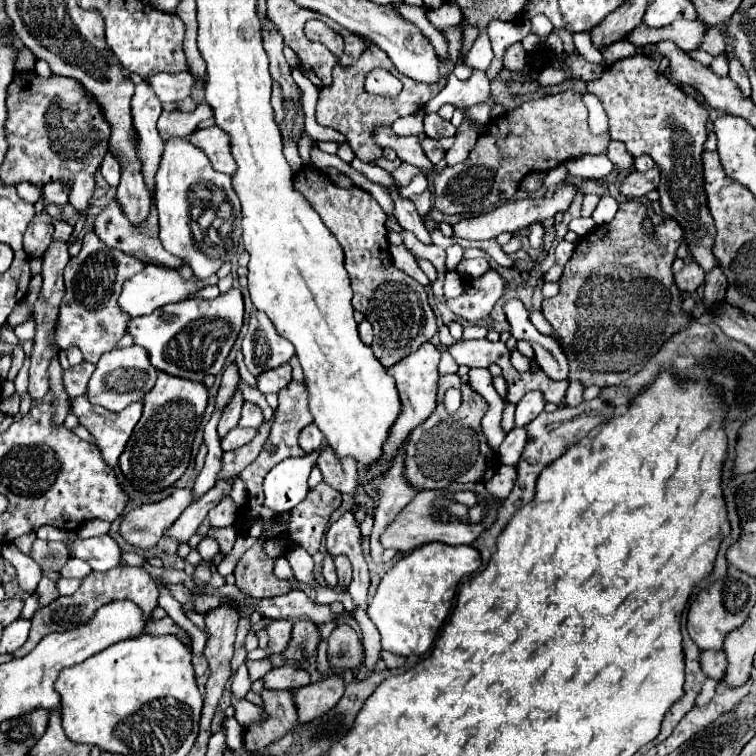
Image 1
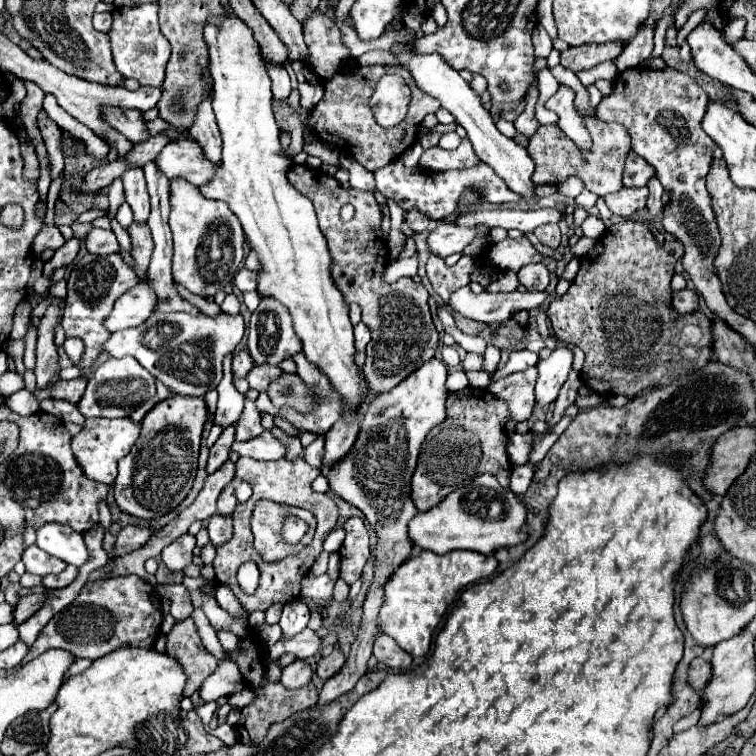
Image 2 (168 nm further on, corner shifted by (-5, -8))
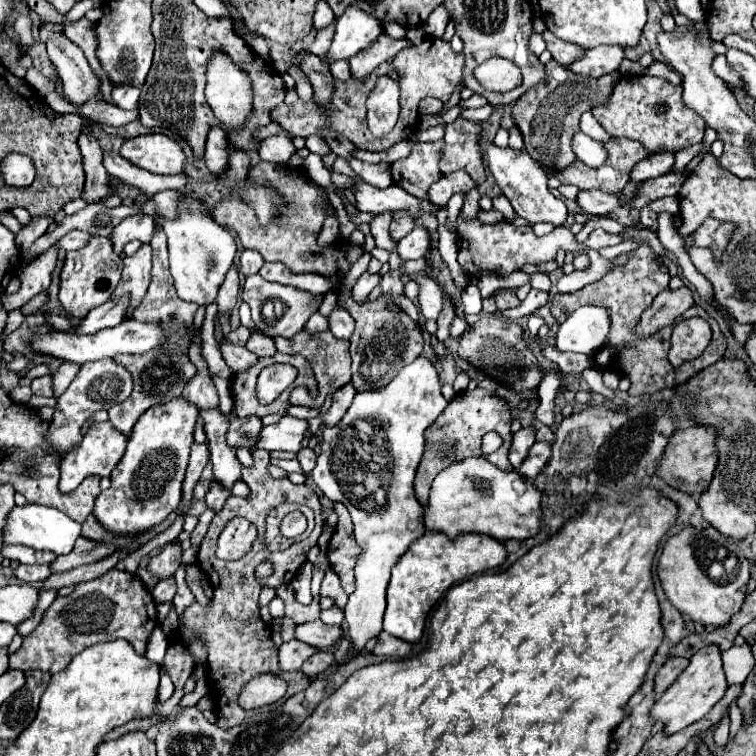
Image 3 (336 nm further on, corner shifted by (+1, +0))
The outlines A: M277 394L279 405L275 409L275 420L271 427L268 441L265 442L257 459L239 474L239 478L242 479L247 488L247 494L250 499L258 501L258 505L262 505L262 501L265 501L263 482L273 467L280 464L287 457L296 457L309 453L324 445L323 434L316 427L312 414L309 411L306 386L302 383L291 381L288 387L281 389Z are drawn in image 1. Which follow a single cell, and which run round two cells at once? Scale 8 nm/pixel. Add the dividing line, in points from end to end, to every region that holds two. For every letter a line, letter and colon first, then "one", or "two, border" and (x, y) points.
A: two, border (312, 422), (297, 435), (297, 442), (305, 452)

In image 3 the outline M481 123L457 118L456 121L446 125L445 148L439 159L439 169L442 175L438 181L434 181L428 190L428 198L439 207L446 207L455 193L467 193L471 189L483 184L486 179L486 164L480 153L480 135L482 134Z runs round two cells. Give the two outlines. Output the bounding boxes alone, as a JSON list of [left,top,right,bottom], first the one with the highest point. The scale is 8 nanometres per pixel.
[[439,118,486,184],[428,170,479,207]]

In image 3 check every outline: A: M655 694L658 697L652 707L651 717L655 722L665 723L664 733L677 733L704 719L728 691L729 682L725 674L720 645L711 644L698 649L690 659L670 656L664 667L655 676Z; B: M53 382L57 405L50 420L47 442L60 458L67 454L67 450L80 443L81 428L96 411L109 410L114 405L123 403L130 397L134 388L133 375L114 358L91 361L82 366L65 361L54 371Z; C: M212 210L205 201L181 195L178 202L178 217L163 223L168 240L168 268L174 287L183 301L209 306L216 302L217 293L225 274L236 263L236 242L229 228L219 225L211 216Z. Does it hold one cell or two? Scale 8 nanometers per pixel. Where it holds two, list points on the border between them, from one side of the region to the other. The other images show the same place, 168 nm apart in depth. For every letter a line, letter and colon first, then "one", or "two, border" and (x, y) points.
A: two, border (690, 659), (684, 670), (658, 698)
B: two, border (81, 366), (70, 382), (57, 398)
C: one

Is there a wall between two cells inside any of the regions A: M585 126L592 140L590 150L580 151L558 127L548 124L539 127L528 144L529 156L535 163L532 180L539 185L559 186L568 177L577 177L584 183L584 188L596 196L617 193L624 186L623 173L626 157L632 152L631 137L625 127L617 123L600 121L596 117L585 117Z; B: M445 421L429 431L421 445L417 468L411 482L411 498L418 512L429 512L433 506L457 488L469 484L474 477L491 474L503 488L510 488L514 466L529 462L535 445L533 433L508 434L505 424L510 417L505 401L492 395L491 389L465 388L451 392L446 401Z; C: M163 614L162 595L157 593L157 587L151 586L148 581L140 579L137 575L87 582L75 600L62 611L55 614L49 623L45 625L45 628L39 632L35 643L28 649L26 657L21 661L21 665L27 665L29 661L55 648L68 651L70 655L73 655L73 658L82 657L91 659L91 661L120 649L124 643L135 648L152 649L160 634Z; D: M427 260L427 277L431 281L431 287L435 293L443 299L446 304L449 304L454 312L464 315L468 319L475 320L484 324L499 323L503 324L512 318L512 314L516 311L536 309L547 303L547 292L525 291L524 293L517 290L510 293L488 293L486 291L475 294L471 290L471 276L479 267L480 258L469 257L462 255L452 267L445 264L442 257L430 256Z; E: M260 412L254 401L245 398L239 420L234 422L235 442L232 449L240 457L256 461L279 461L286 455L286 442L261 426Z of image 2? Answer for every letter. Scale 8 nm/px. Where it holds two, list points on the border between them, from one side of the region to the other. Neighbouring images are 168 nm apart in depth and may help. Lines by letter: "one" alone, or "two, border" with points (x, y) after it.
A: one
B: two, border (509, 434), (506, 453), (510, 462), (514, 465)
C: one
D: two, border (469, 284), (458, 288), (451, 295), (449, 304)
E: two, border (266, 430), (248, 440), (235, 441)

